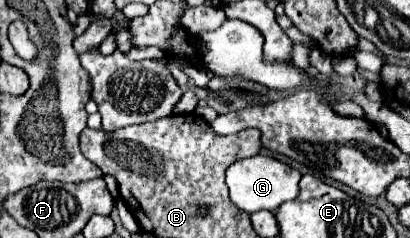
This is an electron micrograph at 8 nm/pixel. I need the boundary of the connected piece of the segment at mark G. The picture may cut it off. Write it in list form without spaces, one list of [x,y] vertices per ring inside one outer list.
[[[254,155],[248,159],[240,159],[226,169],[226,185],[230,189],[230,199],[238,209],[246,213],[256,213],[262,209],[276,211],[282,203],[296,199],[300,191],[298,187],[300,177],[302,175],[296,169],[268,155]]]

